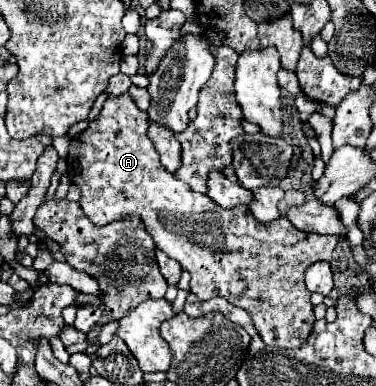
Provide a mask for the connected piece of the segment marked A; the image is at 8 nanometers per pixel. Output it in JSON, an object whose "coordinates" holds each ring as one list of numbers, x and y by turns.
{"coordinates":[[125,92,121,98,107,98,97,120,72,138,67,176,81,190,79,204,87,218,105,226,137,214,157,248,191,274,191,292,199,300,223,296,245,308,269,346,303,346,315,322,311,292,303,280,305,270,319,260,331,262,339,238,297,230,283,216,263,226,249,214,247,206,229,210,217,206,209,196,193,192,161,166,147,128,147,112,139,110]]}

